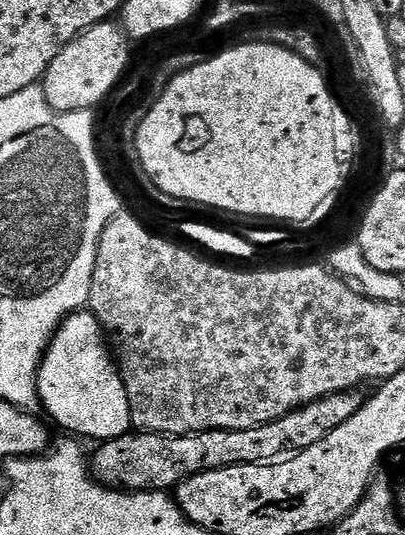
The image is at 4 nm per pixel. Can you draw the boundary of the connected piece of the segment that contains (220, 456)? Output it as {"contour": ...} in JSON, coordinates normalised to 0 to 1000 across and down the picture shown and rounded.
{"contour":[[[899,729],[849,731],[798,742],[788,750],[768,750],[753,761],[728,764],[659,794],[640,794],[630,802],[531,802],[494,806],[469,813],[395,813],[370,806],[338,806],[304,817],[257,822],[240,845],[225,850],[225,886],[257,910],[284,918],[405,918],[425,920],[462,892],[481,892],[491,884],[511,884],[553,873],[580,869],[630,869],[669,865],[711,854],[738,843],[756,843],[778,824],[798,824],[807,809],[827,809],[837,794],[857,794],[864,779],[877,779],[886,764],[896,764],[906,744]]]}

